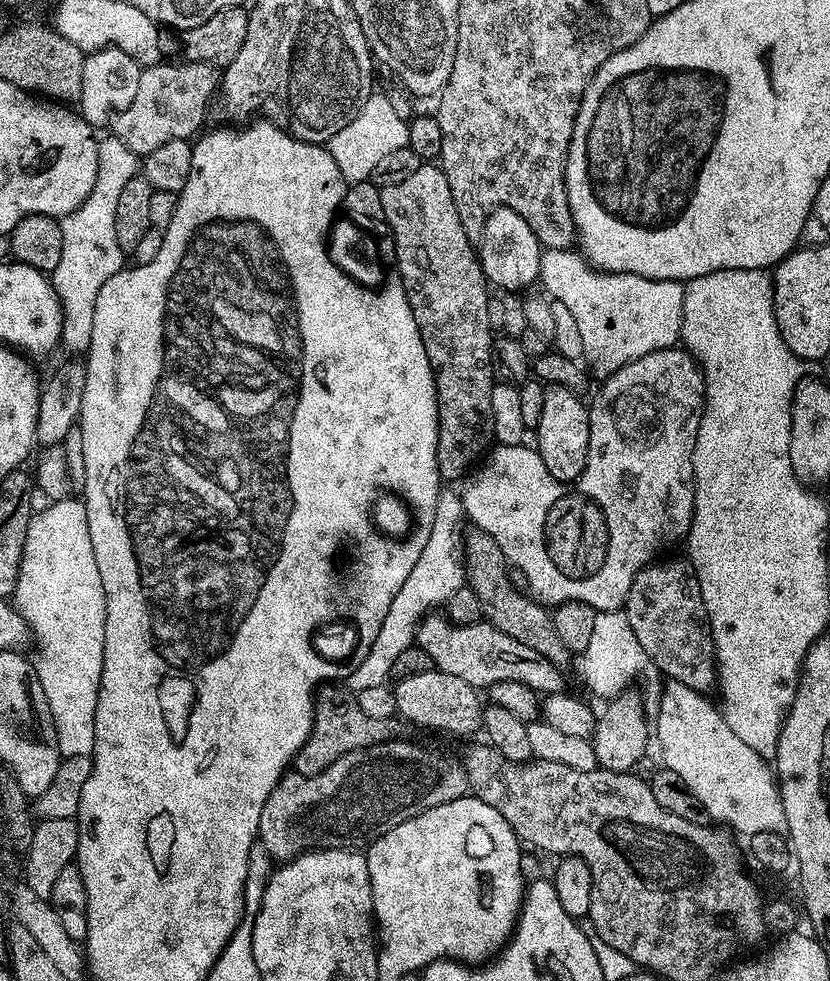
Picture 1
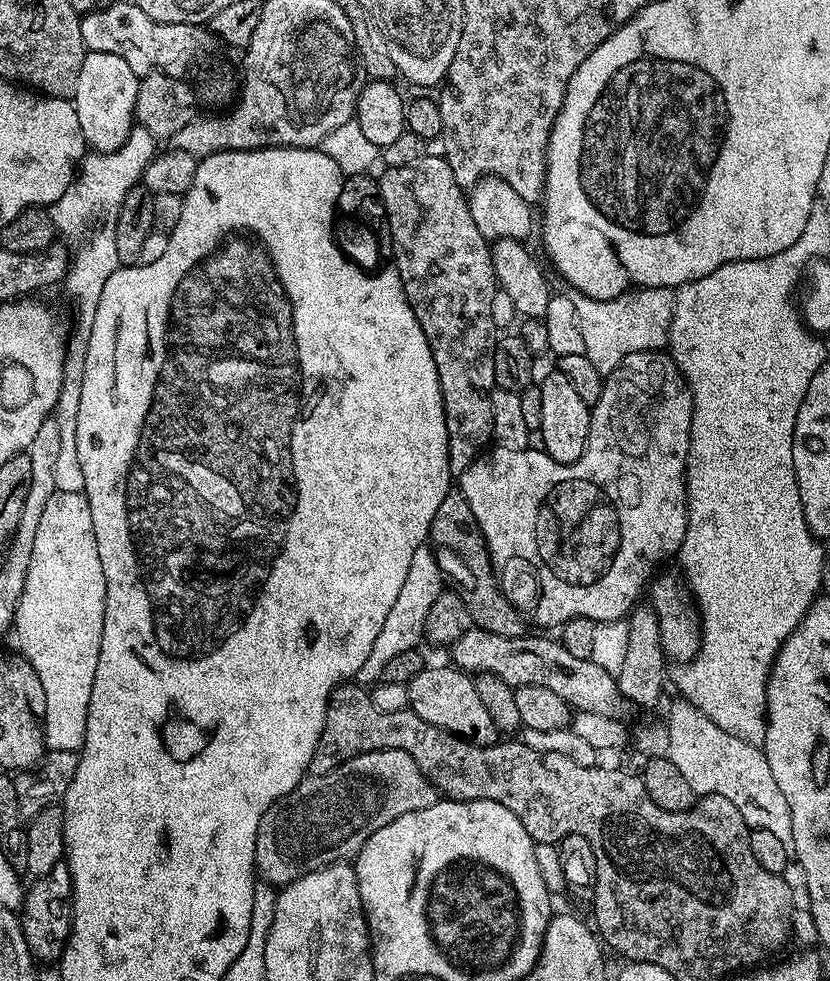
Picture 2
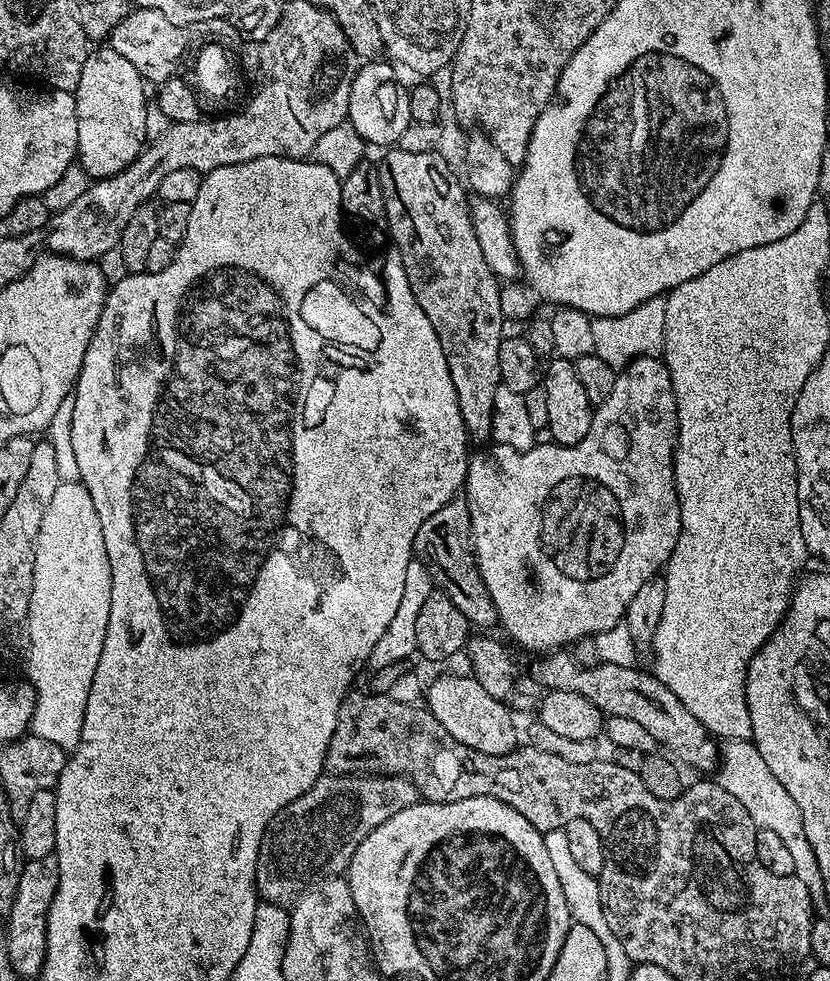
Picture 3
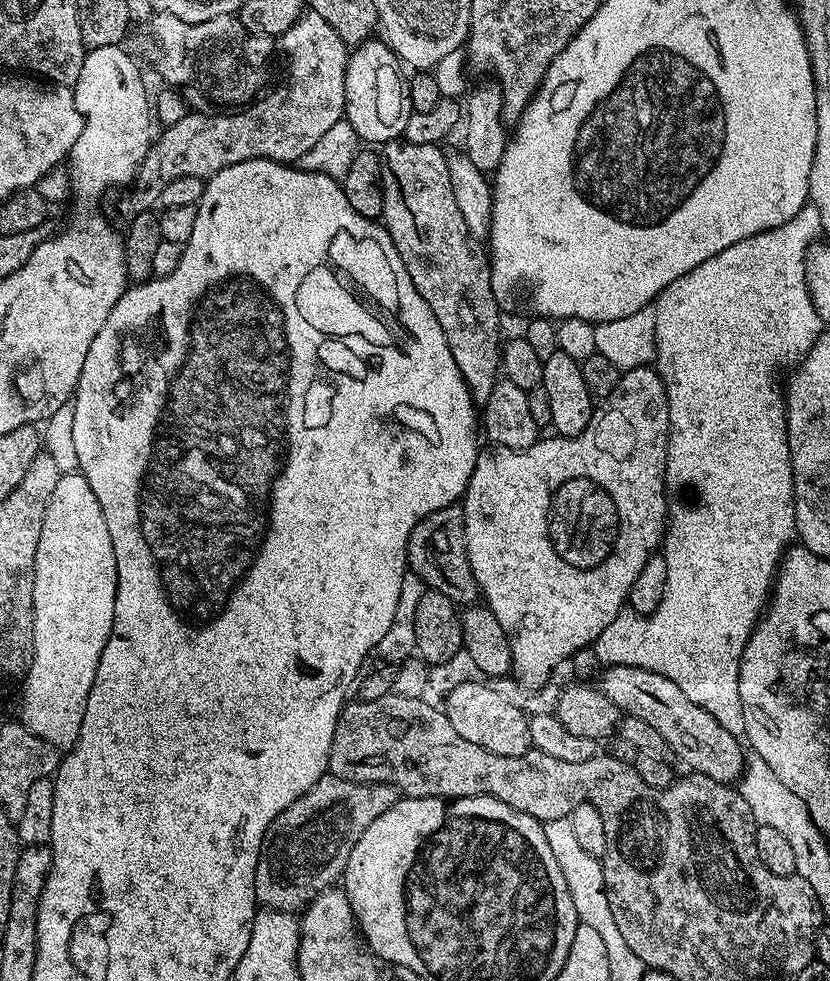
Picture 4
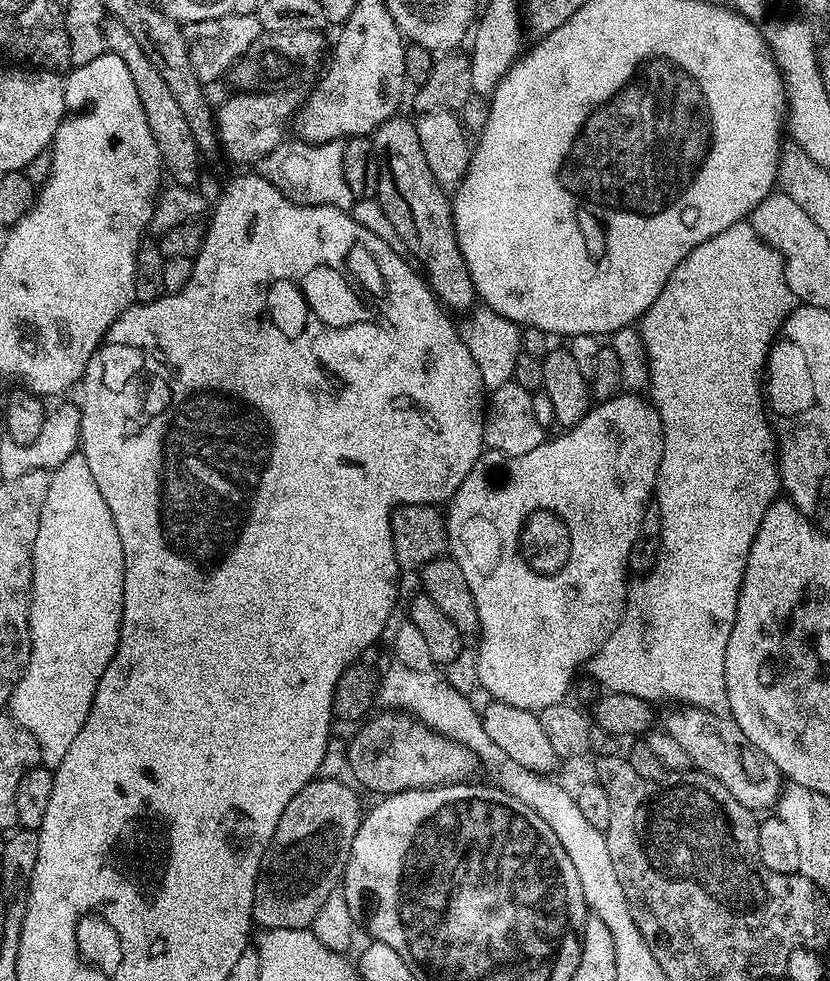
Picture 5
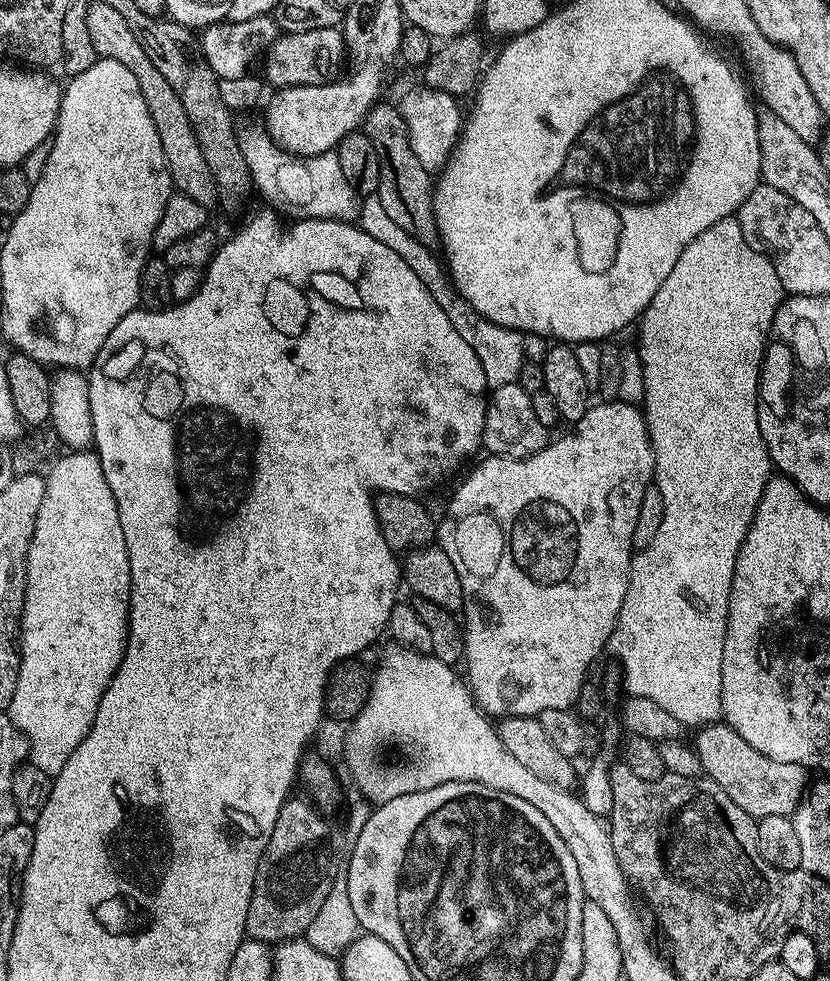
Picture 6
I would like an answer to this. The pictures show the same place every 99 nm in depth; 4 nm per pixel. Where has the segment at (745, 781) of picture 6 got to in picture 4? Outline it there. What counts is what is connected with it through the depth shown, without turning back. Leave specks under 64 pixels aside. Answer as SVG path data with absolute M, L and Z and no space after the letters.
M609 667L599 677L598 687L623 713L642 718L642 722L650 722L650 726L654 726L654 730L658 730L658 734L662 734L672 747L673 757L677 761L685 760L693 773L709 776L719 784L727 785L735 783L743 775L746 760L744 764L745 749L741 737L730 734L722 722L702 710L702 706L690 702L686 694L670 682L670 678L662 678L660 674L641 668Z

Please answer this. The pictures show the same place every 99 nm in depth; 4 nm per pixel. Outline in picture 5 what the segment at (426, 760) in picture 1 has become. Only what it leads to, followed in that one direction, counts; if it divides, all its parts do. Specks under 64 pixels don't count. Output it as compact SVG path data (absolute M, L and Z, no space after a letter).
M314 779L298 790L298 794L290 798L290 806L282 810L254 886L252 919L261 929L307 929L318 910L322 910L322 902L337 891L344 875L344 863L366 815L365 805L360 805L355 792L357 789L349 784Z

